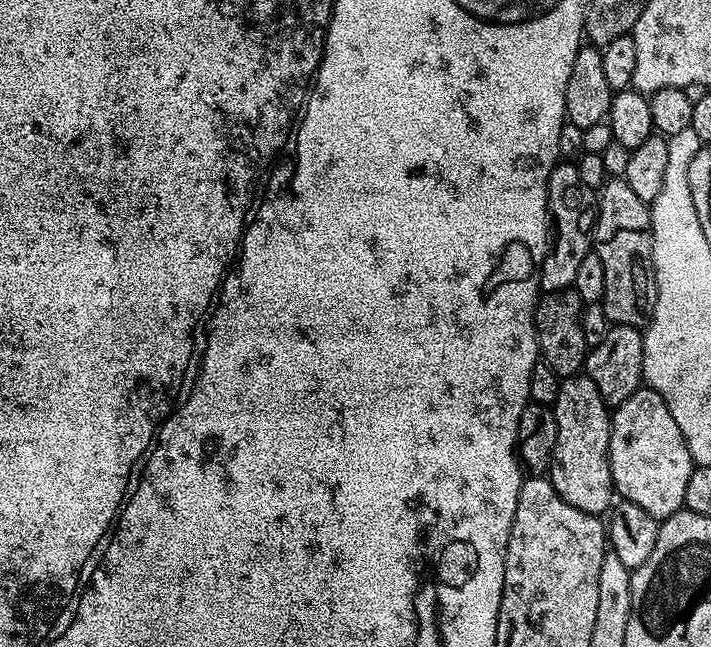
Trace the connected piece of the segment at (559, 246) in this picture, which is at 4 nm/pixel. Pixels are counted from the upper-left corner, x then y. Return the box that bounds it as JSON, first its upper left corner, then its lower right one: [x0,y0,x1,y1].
[540,162,598,293]

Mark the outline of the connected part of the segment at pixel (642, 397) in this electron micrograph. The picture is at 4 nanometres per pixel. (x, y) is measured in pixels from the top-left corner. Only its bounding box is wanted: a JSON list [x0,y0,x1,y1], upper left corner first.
[608,386,694,522]

